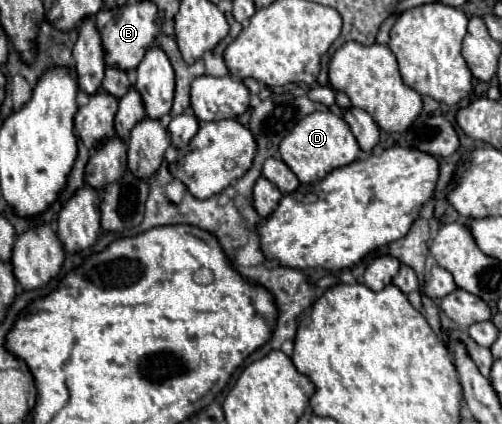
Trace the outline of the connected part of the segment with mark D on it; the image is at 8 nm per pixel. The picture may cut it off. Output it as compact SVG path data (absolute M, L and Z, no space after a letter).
M313 112L301 122L297 122L297 126L283 138L279 146L279 154L281 160L295 172L301 184L313 186L321 182L331 170L359 160L363 150L359 148L347 122L341 116L333 112Z

